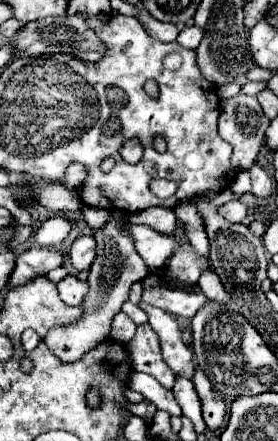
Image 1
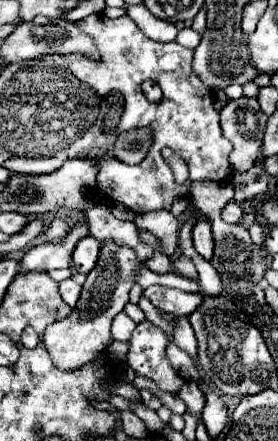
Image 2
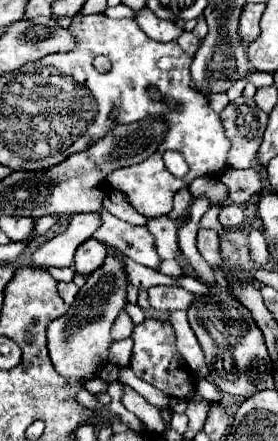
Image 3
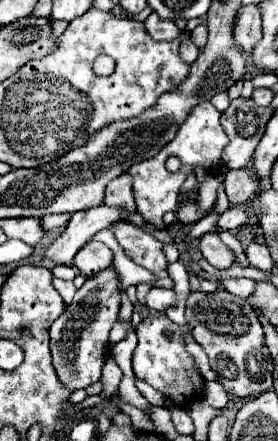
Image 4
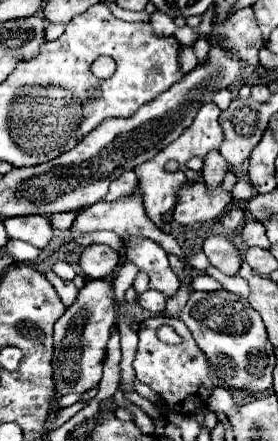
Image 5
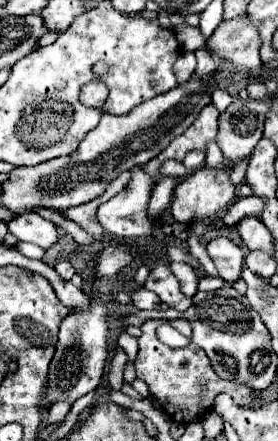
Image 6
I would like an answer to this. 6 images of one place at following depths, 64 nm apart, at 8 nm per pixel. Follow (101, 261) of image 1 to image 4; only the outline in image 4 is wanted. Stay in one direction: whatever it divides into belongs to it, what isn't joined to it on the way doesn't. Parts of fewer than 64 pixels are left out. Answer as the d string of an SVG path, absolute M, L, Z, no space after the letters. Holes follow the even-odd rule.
M114 266L104 268L96 276L88 278L84 286L76 292L72 304L50 328L50 350L58 378L72 390L86 388L92 382L100 380L104 362L108 360L110 340L108 334L112 324L118 320L120 312L120 280Z

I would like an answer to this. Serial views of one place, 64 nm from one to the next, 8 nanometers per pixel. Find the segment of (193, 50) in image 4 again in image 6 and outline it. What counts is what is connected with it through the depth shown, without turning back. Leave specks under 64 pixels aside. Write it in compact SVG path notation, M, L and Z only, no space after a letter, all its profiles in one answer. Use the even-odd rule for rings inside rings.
M182 52L174 64L174 72L176 72L176 78L178 82L184 82L188 80L188 76L192 76L196 70L196 56L194 52Z

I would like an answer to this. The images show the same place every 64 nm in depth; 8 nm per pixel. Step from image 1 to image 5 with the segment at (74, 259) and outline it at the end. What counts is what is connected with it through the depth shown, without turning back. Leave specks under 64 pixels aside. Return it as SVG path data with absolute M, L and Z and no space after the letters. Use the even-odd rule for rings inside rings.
M104 244L86 246L80 254L78 268L88 278L106 278L114 272L114 266L120 262L120 256Z

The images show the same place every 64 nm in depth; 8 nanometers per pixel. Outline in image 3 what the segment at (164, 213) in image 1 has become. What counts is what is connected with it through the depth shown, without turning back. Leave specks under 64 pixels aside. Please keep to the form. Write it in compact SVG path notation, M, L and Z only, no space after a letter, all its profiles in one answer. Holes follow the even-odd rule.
M168 216L148 218L148 232L154 236L160 258L176 258L178 254L178 226Z

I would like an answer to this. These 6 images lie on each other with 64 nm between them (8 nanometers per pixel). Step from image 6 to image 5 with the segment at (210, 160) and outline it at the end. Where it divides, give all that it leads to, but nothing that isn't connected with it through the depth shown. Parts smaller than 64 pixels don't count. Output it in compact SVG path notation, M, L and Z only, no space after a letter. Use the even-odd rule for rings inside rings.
M210 152L208 160L204 160L202 180L204 180L204 184L206 184L208 188L216 190L216 188L222 184L222 180L224 180L224 176L226 176L228 170L230 170L228 162L226 162L218 152Z

